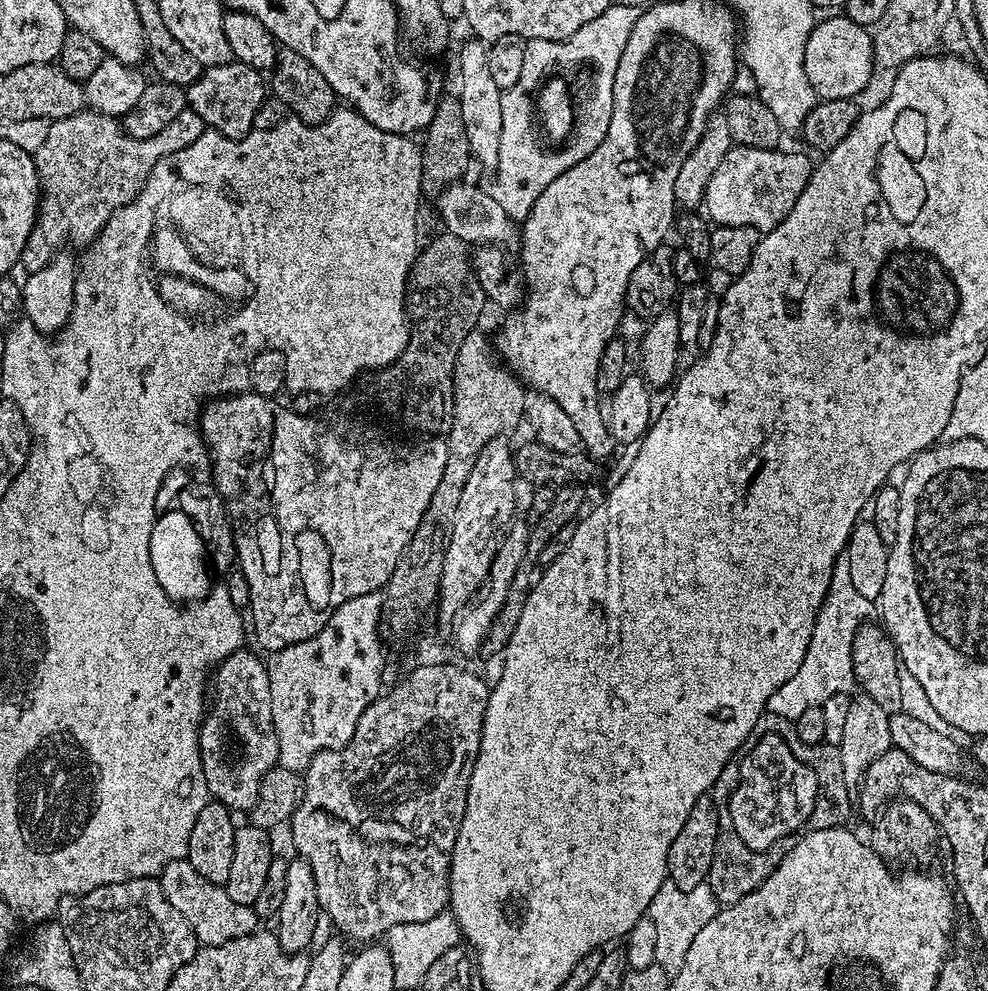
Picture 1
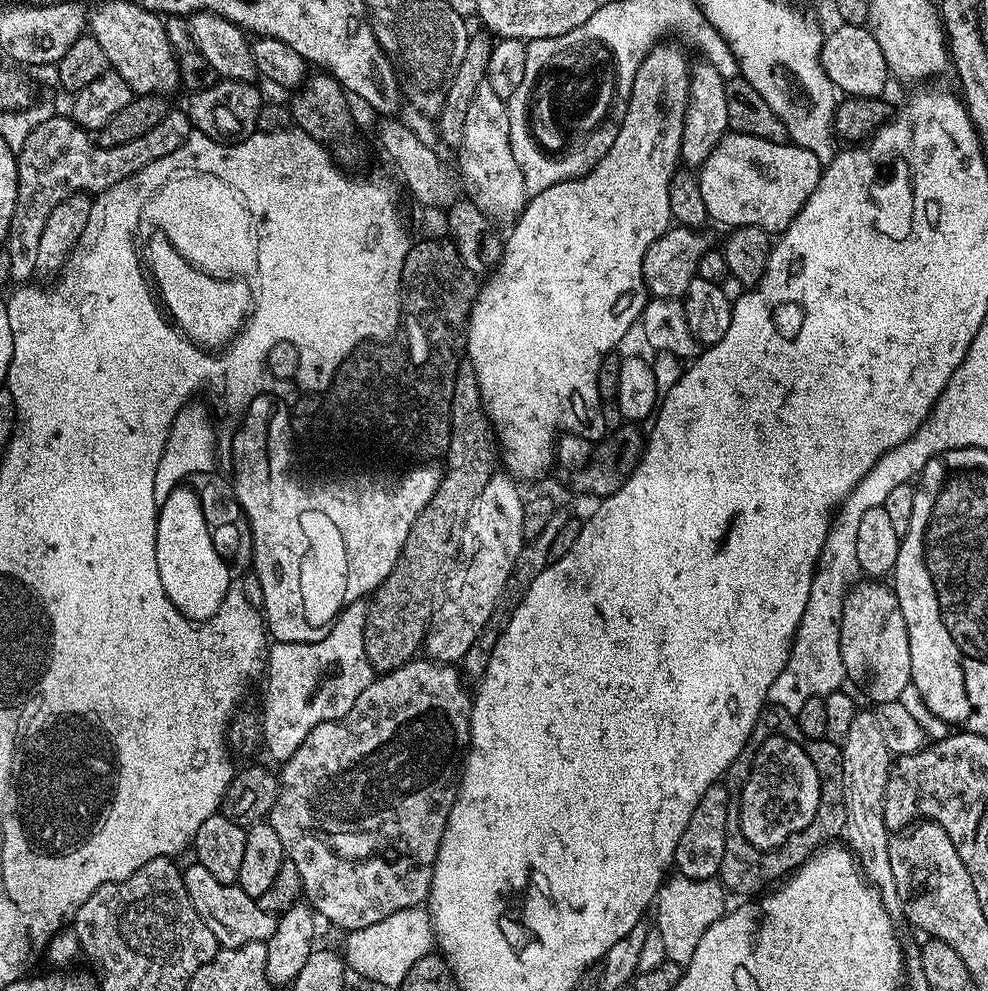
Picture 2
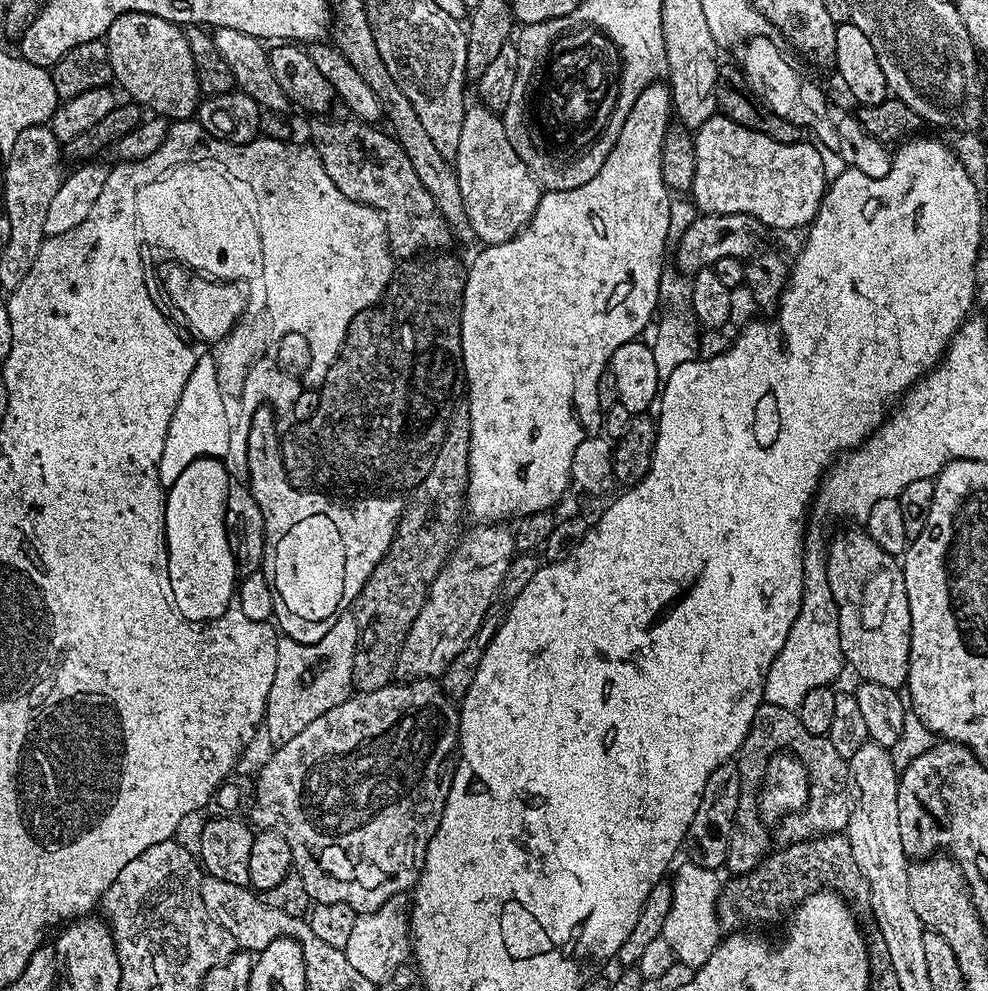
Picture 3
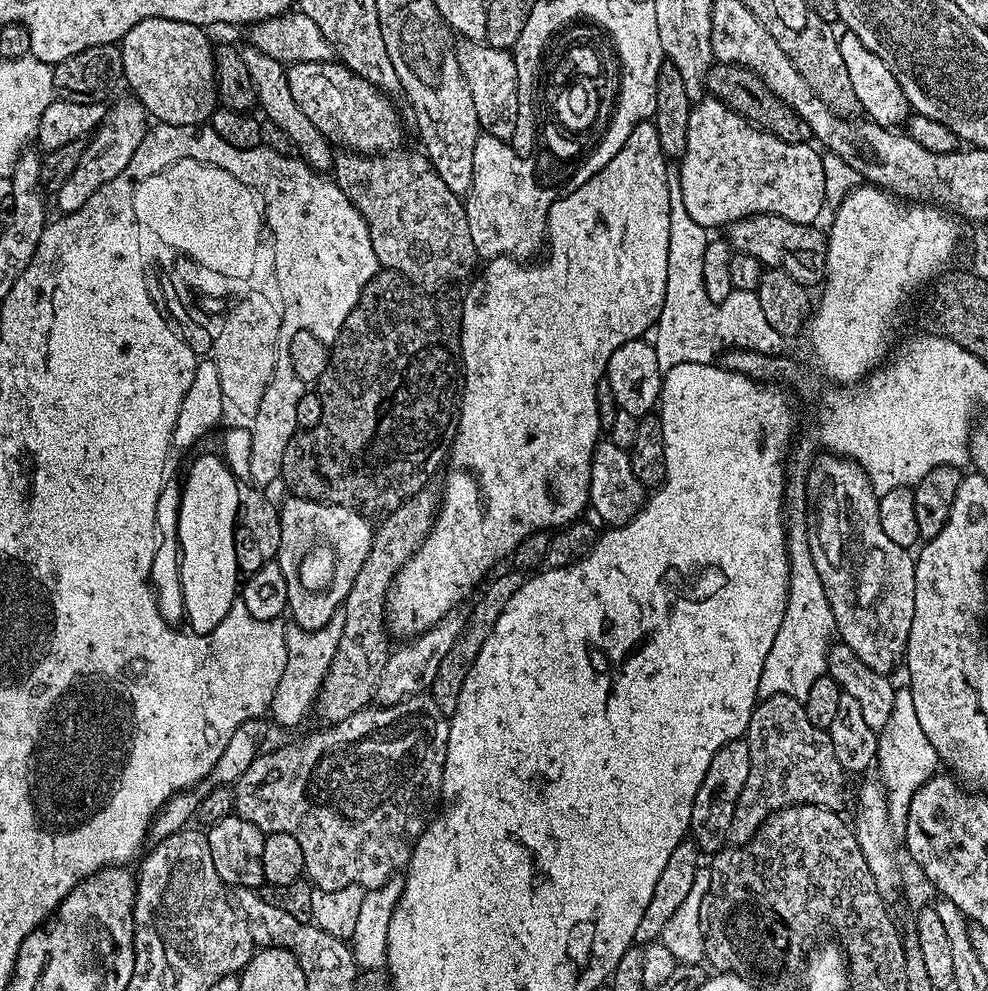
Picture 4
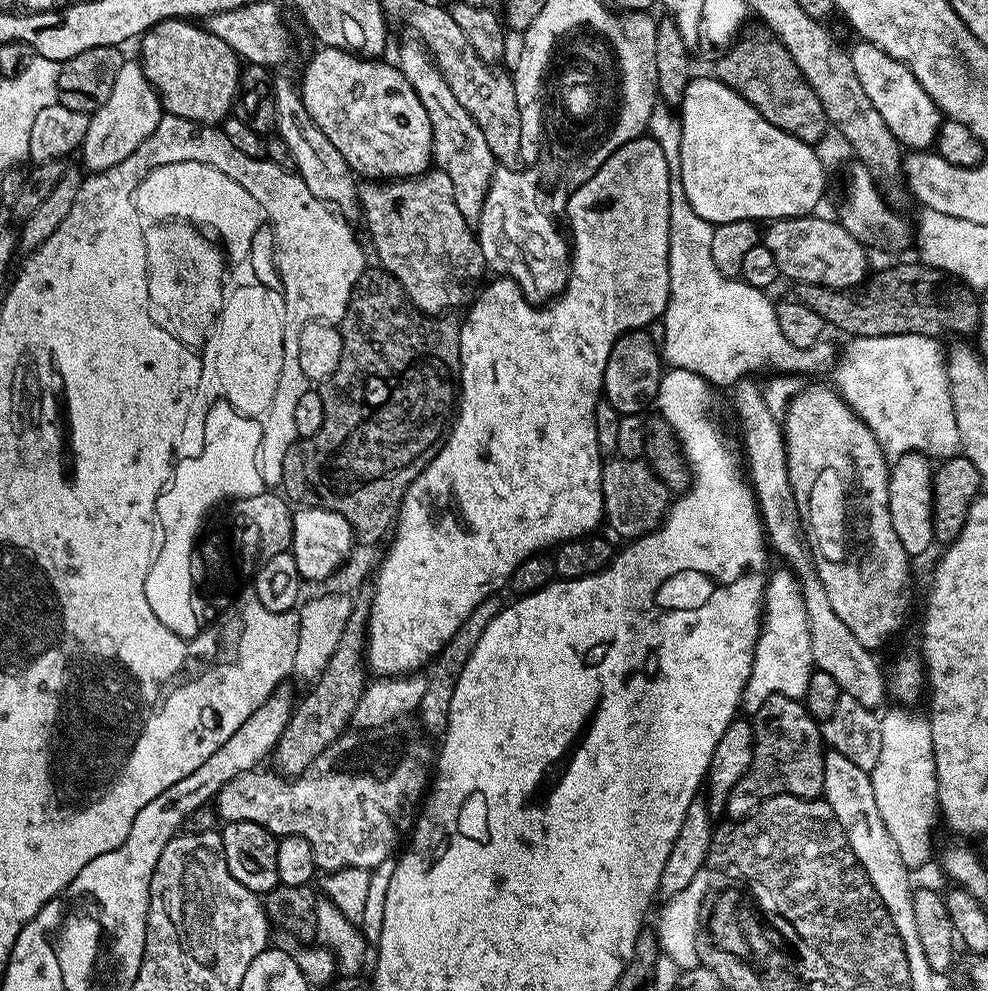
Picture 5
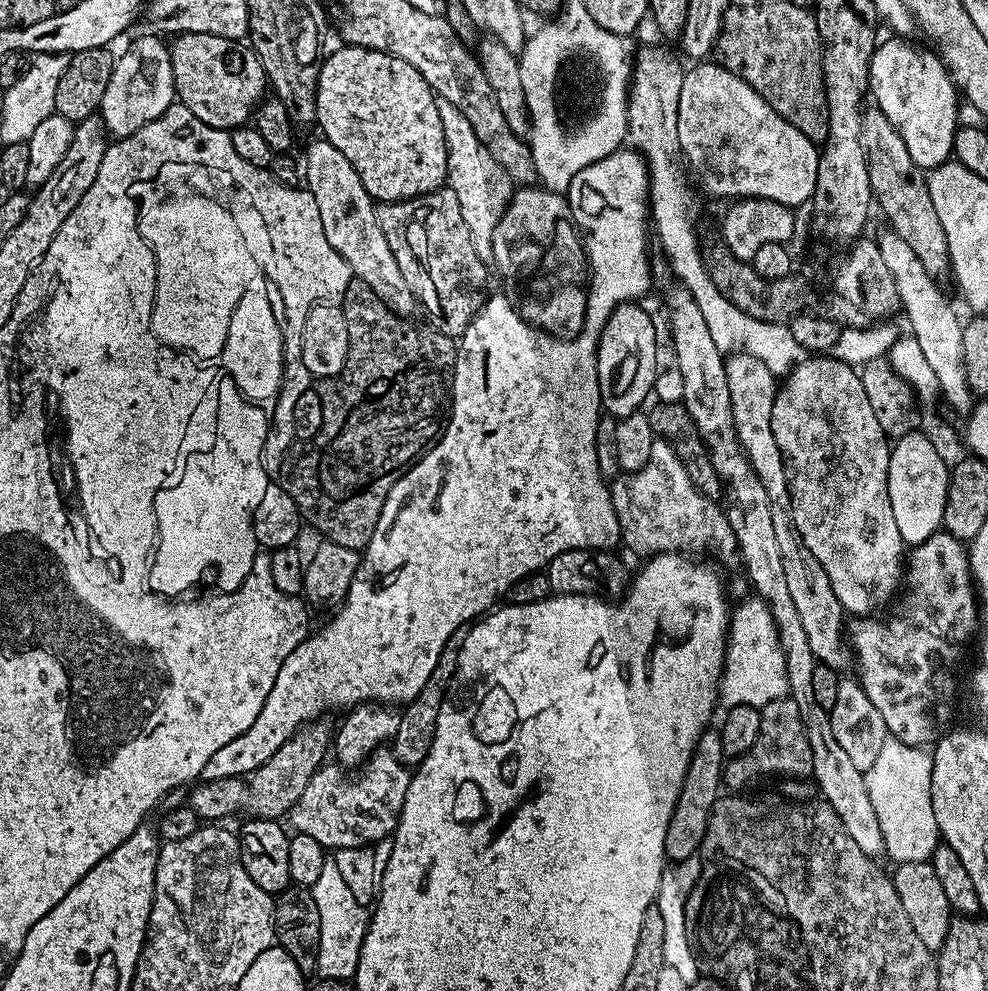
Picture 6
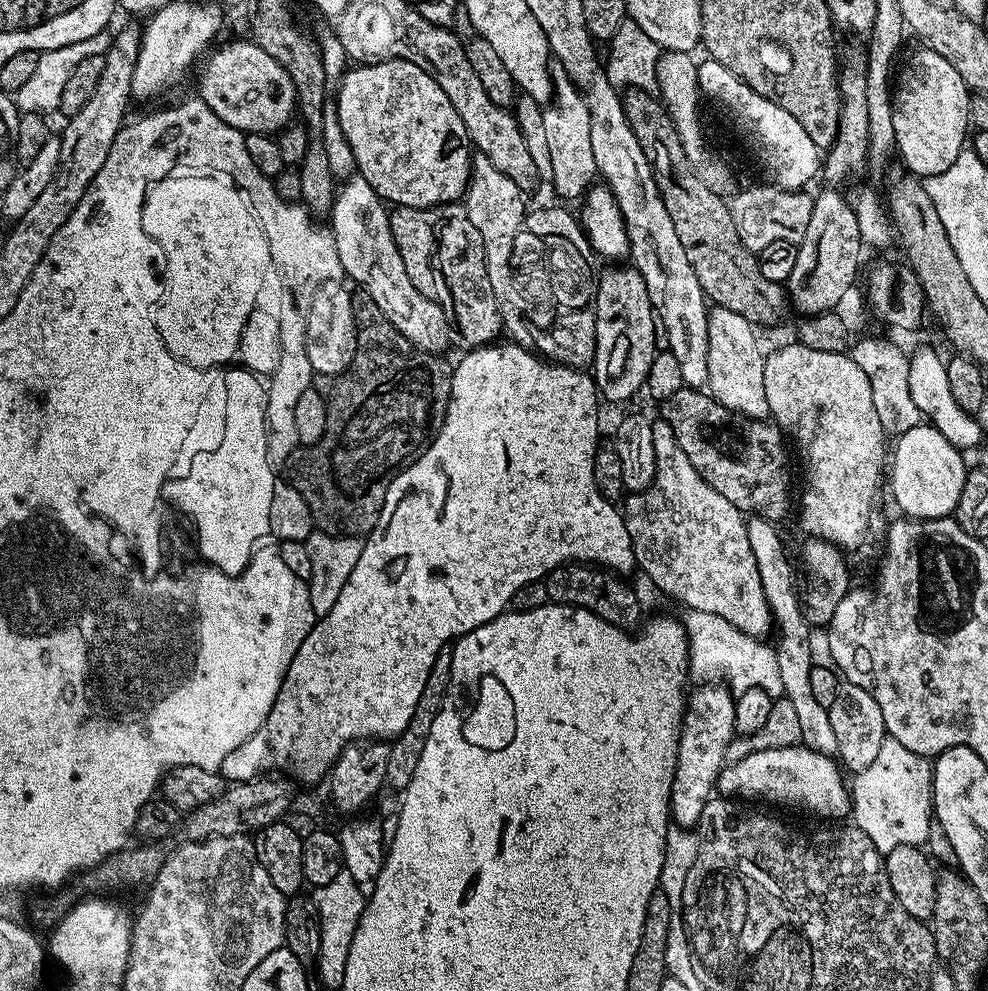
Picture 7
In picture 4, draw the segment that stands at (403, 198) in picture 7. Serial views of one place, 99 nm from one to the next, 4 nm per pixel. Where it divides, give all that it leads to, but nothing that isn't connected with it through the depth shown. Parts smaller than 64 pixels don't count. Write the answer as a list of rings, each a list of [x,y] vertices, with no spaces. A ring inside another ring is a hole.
[[[298,62],[287,65],[290,94],[298,102],[298,110],[318,126],[318,130],[333,145],[378,156],[397,151],[404,140],[397,105],[379,92],[370,82],[356,76],[339,62]]]

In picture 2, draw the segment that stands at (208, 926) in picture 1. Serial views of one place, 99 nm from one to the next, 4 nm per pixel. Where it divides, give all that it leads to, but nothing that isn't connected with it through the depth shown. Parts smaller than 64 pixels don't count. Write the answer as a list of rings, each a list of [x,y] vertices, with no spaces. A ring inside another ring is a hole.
[[[192,862],[189,868],[185,867],[183,874],[186,894],[194,910],[198,910],[202,922],[210,926],[221,949],[237,948],[246,946],[250,942],[259,940],[267,942],[272,939],[277,917],[271,912],[262,910],[257,897],[246,894],[236,884],[218,882],[218,878],[214,878],[214,874],[210,874],[210,870],[206,870],[206,866],[202,866],[199,862]]]

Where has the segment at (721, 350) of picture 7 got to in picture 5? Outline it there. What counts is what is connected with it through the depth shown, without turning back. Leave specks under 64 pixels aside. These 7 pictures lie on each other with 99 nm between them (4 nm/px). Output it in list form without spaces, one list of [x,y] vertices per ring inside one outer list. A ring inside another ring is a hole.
[[[745,378],[735,385],[736,416],[740,419],[740,428],[744,431],[744,452],[746,457],[746,476],[756,495],[756,504],[764,525],[764,532],[771,551],[781,556],[783,563],[791,568],[800,579],[802,598],[806,602],[806,622],[810,628],[810,650],[813,665],[819,671],[830,674],[834,682],[838,682],[841,693],[854,702],[862,702],[862,706],[876,710],[886,700],[886,672],[880,669],[873,653],[850,634],[846,622],[834,614],[834,606],[830,606],[830,598],[826,594],[826,586],[822,586],[822,578],[818,578],[816,563],[812,560],[812,549],[804,536],[804,523],[798,514],[798,502],[794,498],[794,490],[788,477],[786,462],[786,446],[781,421],[766,406],[761,385],[751,384]]]

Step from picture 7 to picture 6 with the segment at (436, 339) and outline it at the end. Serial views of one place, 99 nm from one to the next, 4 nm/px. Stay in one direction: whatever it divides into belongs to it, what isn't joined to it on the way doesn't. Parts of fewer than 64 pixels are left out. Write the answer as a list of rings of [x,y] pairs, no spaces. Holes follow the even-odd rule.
[[[312,140],[302,155],[302,180],[318,206],[322,230],[326,230],[326,242],[342,254],[353,277],[366,282],[366,286],[370,286],[370,290],[374,290],[390,310],[402,317],[411,317],[411,312],[418,308],[416,295],[410,286],[406,286],[406,278],[402,278],[398,270],[394,250],[390,250],[390,242],[386,242],[386,234],[382,234],[376,213],[377,201],[373,200],[366,186],[362,186],[362,178],[358,178],[354,166],[350,166],[350,158],[346,158],[346,154],[328,140]]]

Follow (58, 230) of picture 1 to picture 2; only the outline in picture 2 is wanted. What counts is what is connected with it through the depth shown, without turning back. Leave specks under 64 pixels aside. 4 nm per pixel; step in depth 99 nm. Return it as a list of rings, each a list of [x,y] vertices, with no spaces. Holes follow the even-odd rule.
[[[169,110],[166,118],[162,118],[162,122],[158,122],[158,126],[150,130],[150,134],[126,146],[106,148],[94,139],[93,133],[88,129],[80,127],[67,115],[64,116],[54,114],[49,120],[42,122],[30,133],[18,151],[18,198],[6,241],[10,252],[10,274],[16,282],[28,282],[31,281],[28,279],[36,276],[38,238],[42,238],[46,218],[50,210],[54,210],[54,206],[76,193],[104,192],[127,176],[142,170],[142,166],[178,150],[178,146],[182,146],[188,135],[194,131],[187,111]]]

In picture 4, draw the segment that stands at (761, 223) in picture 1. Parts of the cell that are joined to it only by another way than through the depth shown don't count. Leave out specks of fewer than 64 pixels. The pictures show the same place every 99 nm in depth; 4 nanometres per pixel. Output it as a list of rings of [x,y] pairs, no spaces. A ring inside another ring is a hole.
[[[705,98],[693,103],[685,152],[678,160],[678,183],[682,186],[682,202],[686,202],[686,211],[694,222],[709,230],[723,229],[744,216],[757,216],[760,212],[781,216],[790,222],[815,225],[820,211],[826,208],[824,161],[821,153],[816,153],[810,145],[808,142],[788,144],[763,128],[746,122],[744,117],[720,100]]]

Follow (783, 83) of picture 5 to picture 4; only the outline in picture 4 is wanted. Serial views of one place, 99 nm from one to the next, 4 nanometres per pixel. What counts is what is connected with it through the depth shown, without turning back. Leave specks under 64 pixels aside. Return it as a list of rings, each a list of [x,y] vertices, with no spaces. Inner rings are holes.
[[[713,63],[712,69],[708,71],[706,88],[711,99],[722,101],[744,117],[745,121],[763,128],[764,131],[774,134],[778,138],[782,138],[788,144],[803,144],[809,139],[808,127],[806,122],[802,122],[800,115],[793,108],[780,101],[760,81],[759,76],[748,68],[742,68],[735,64]]]

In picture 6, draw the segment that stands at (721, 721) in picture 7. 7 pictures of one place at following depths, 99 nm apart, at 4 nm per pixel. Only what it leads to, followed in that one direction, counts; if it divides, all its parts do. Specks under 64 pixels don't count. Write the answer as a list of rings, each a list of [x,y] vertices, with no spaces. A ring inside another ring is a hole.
[[[706,730],[700,735],[700,740],[692,751],[692,761],[666,830],[664,855],[669,861],[685,860],[699,853],[700,843],[706,838],[706,826],[710,822],[712,807],[722,795],[722,773],[725,763],[726,757],[719,731]]]

